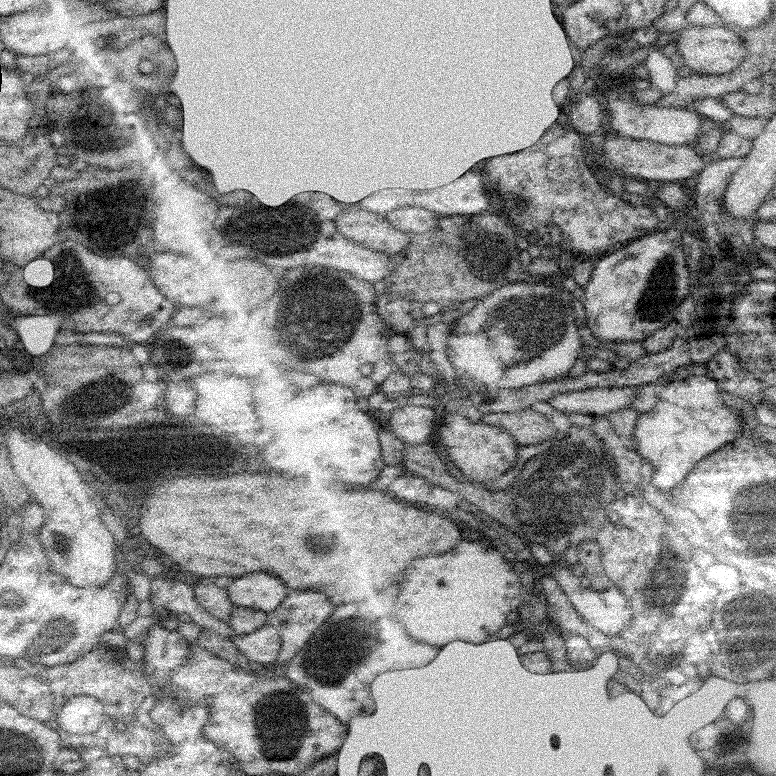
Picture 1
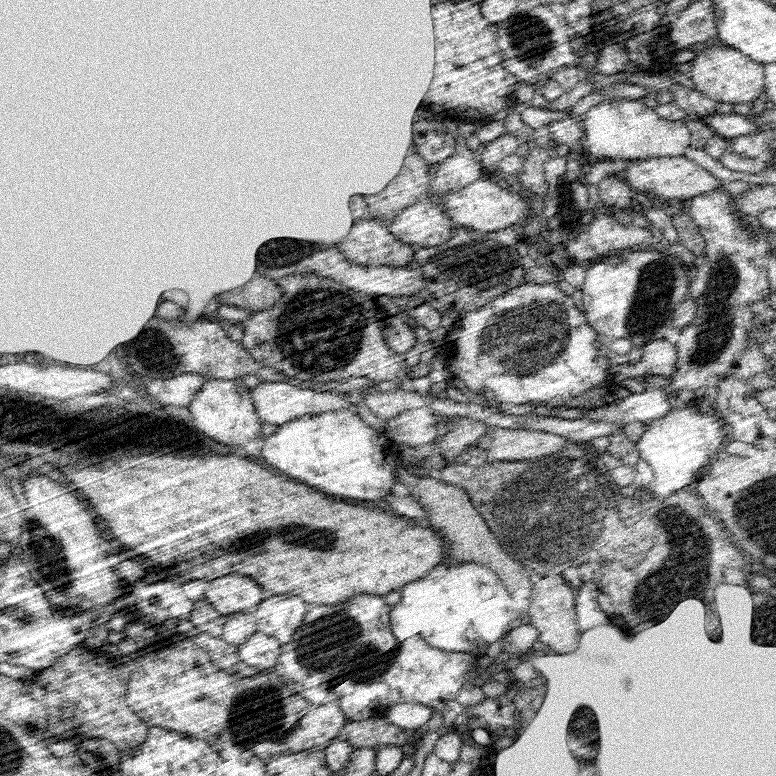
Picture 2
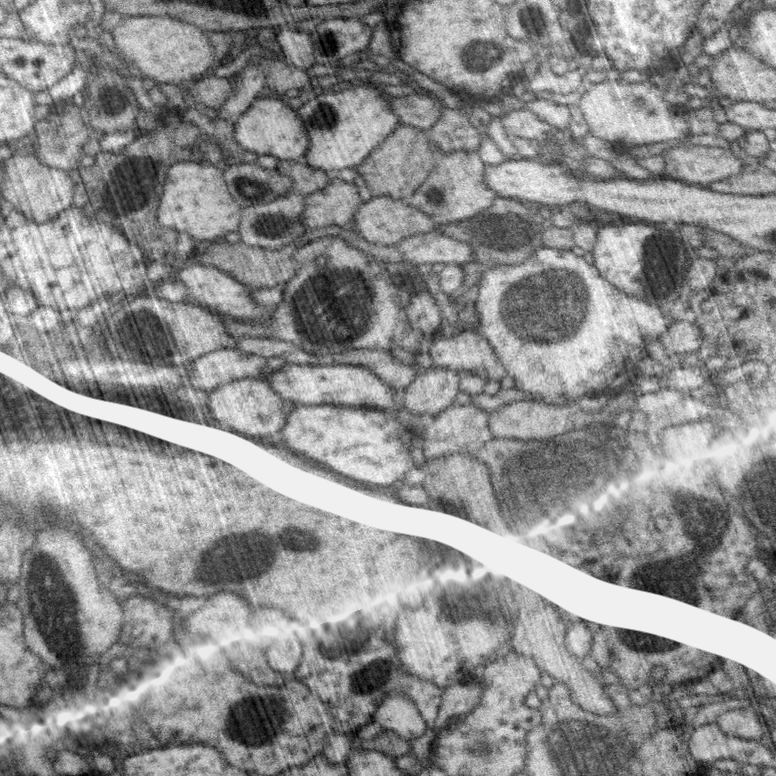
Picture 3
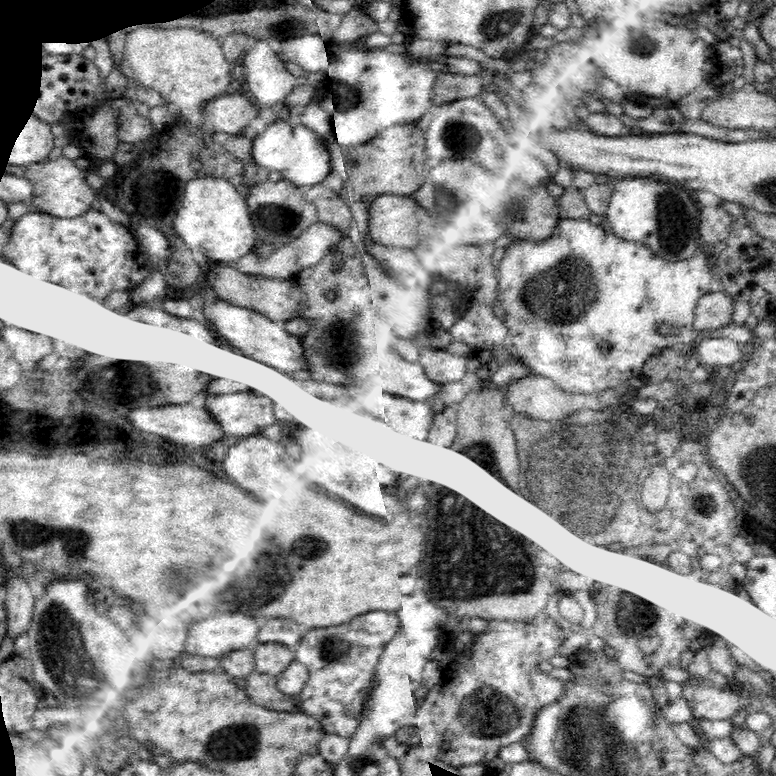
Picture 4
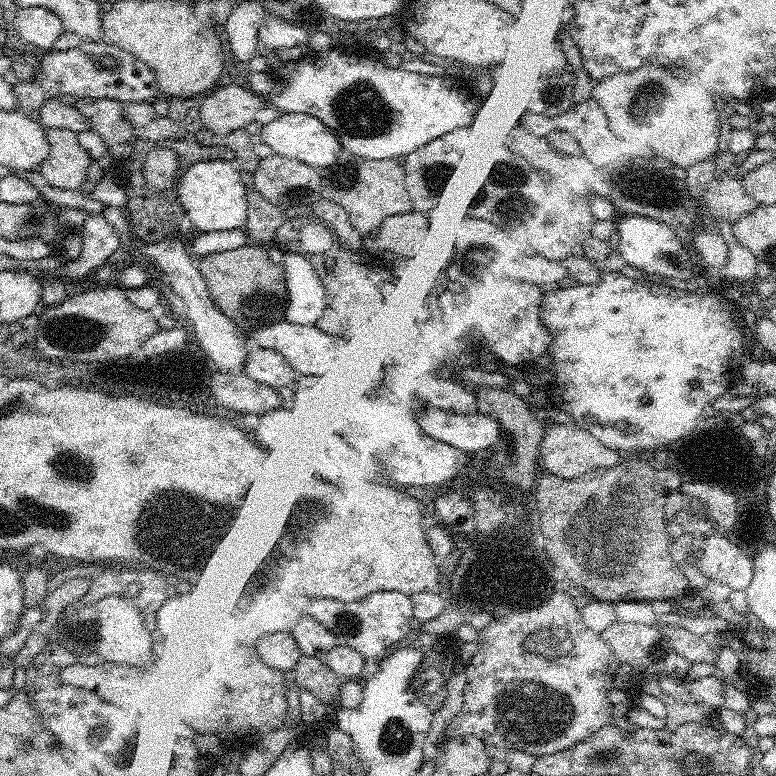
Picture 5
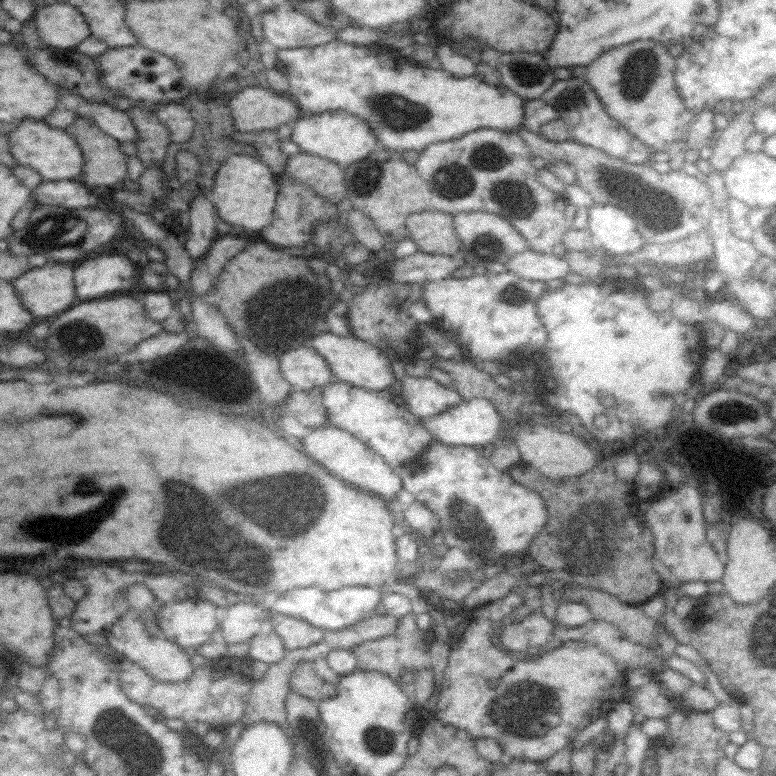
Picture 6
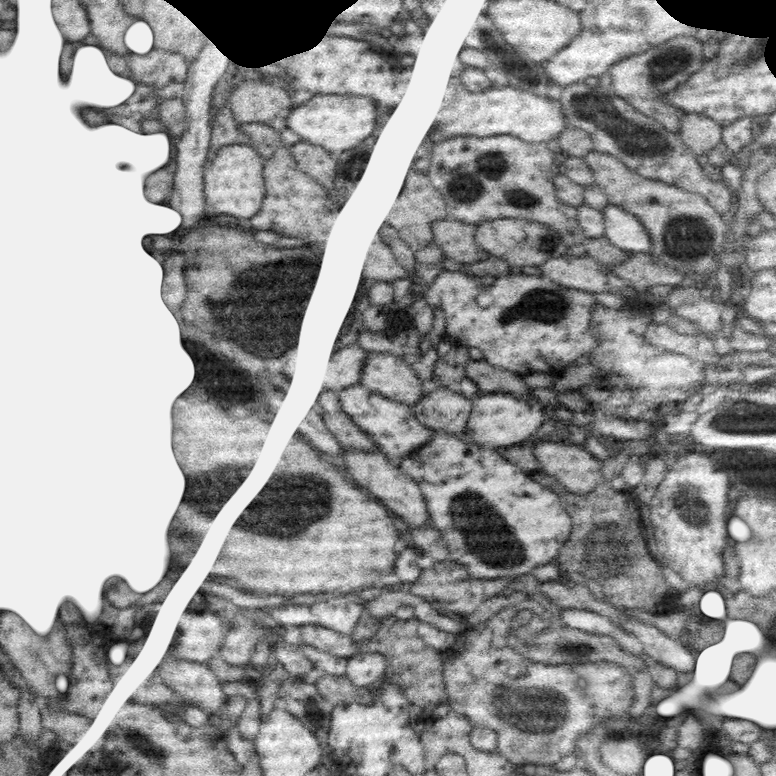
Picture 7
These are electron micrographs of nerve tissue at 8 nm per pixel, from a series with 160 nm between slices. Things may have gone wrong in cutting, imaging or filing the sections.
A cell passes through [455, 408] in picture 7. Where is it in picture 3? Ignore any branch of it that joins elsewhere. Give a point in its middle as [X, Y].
[432, 391]

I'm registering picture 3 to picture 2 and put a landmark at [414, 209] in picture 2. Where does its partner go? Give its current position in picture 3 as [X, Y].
[423, 183]

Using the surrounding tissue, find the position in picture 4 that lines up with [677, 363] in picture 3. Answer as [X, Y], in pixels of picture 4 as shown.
[690, 336]

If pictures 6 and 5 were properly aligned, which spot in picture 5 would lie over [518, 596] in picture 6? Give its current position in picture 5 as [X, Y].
[541, 599]

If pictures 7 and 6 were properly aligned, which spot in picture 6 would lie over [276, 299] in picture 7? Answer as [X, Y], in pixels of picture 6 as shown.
[294, 309]

